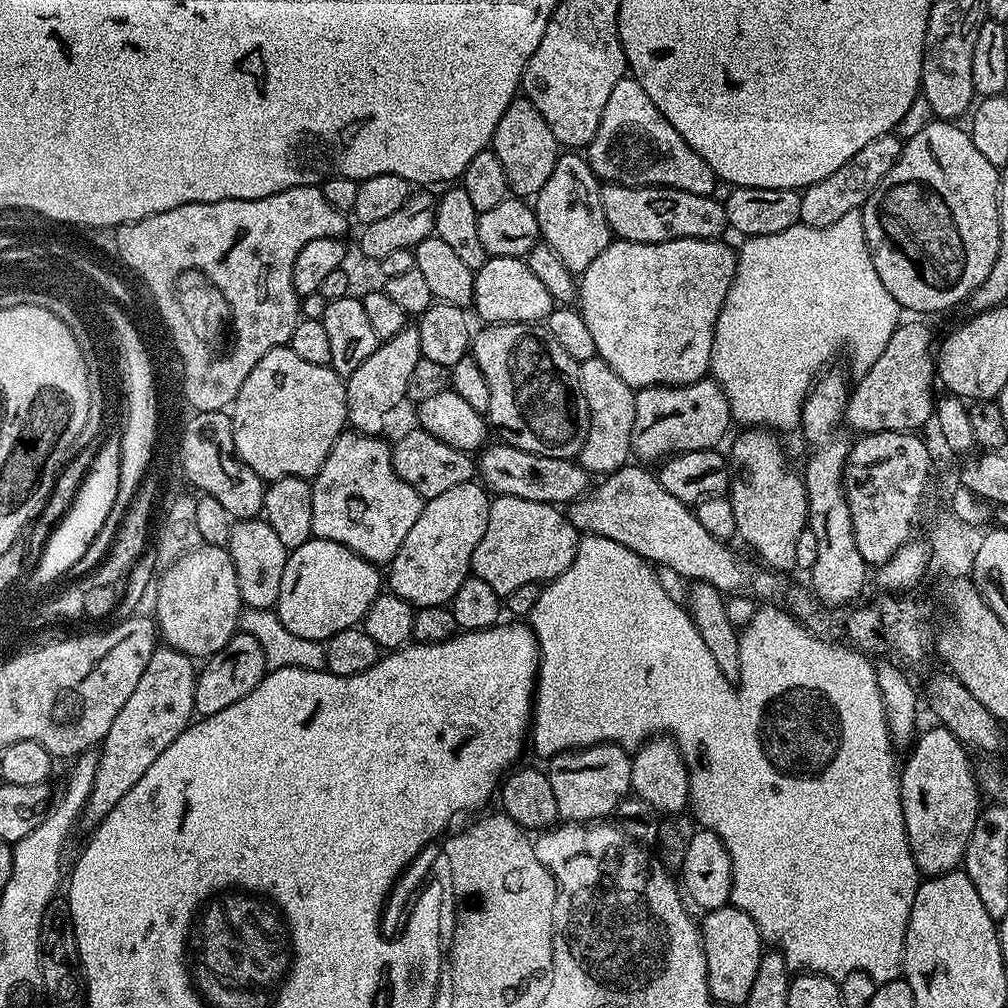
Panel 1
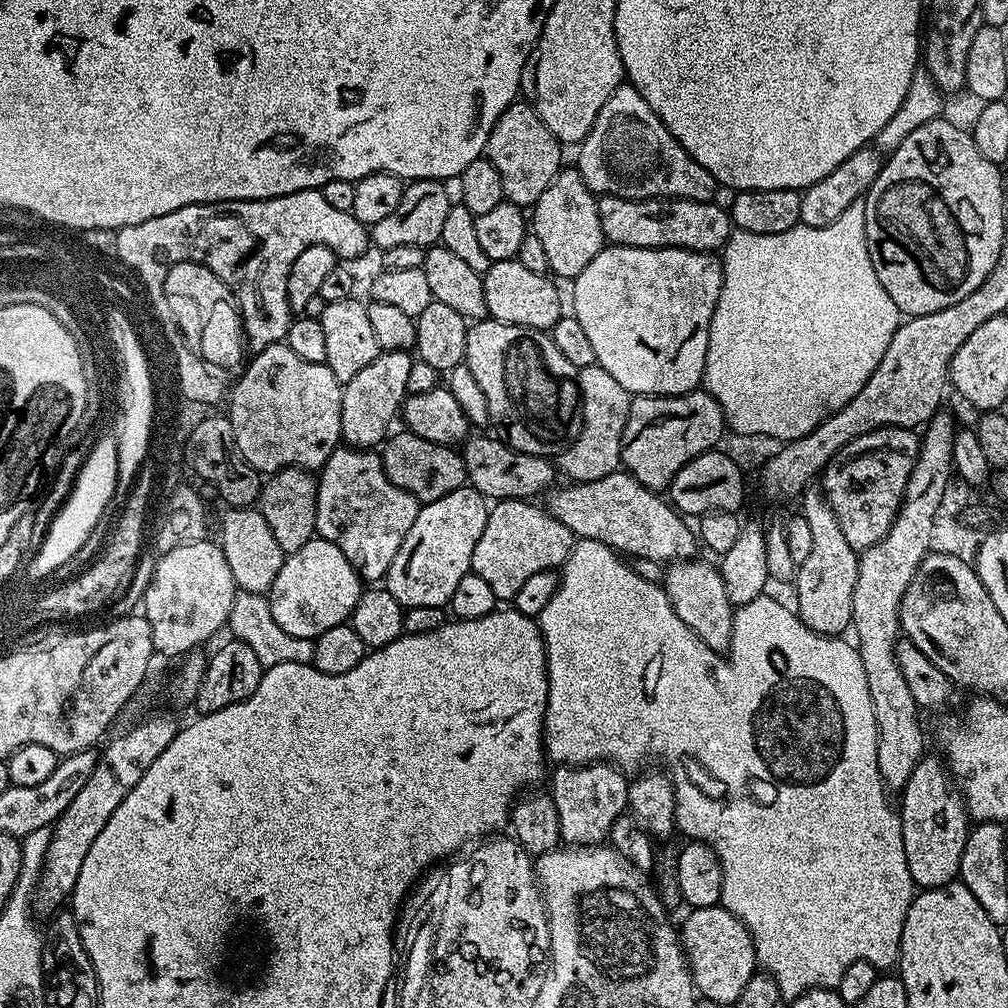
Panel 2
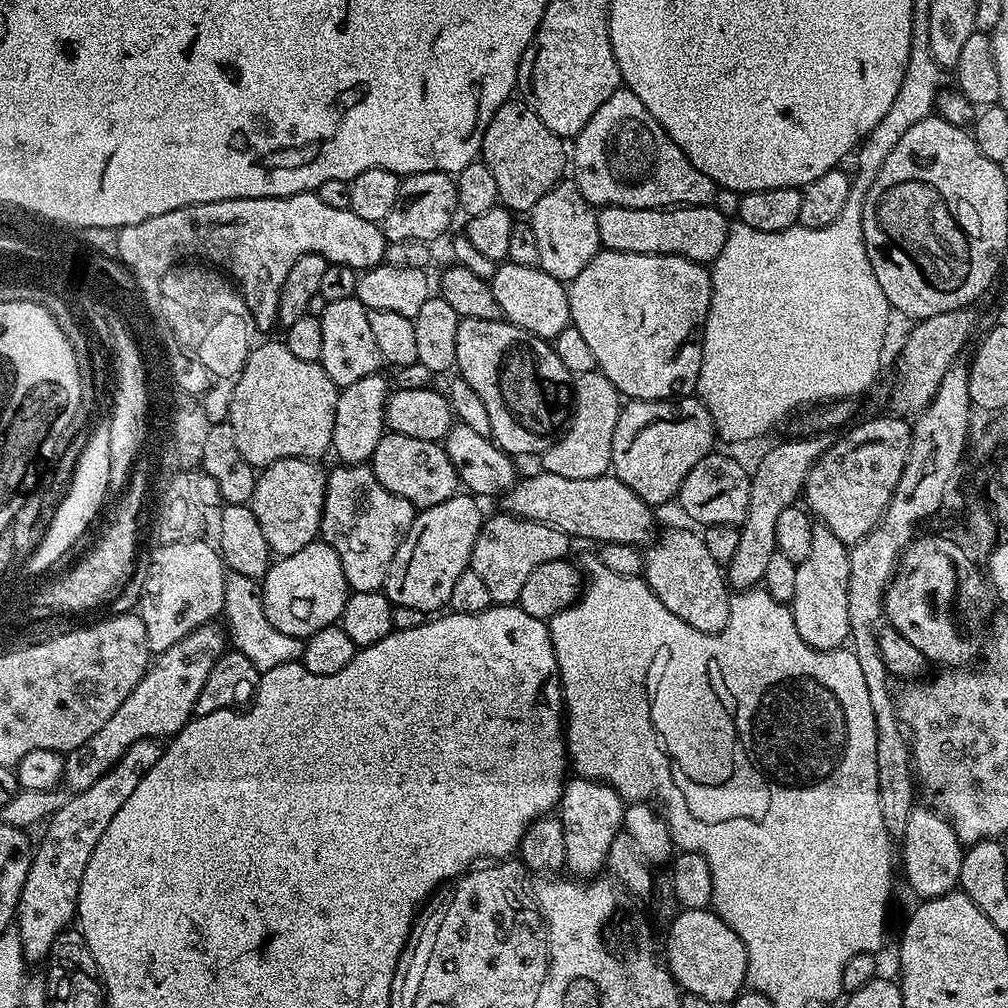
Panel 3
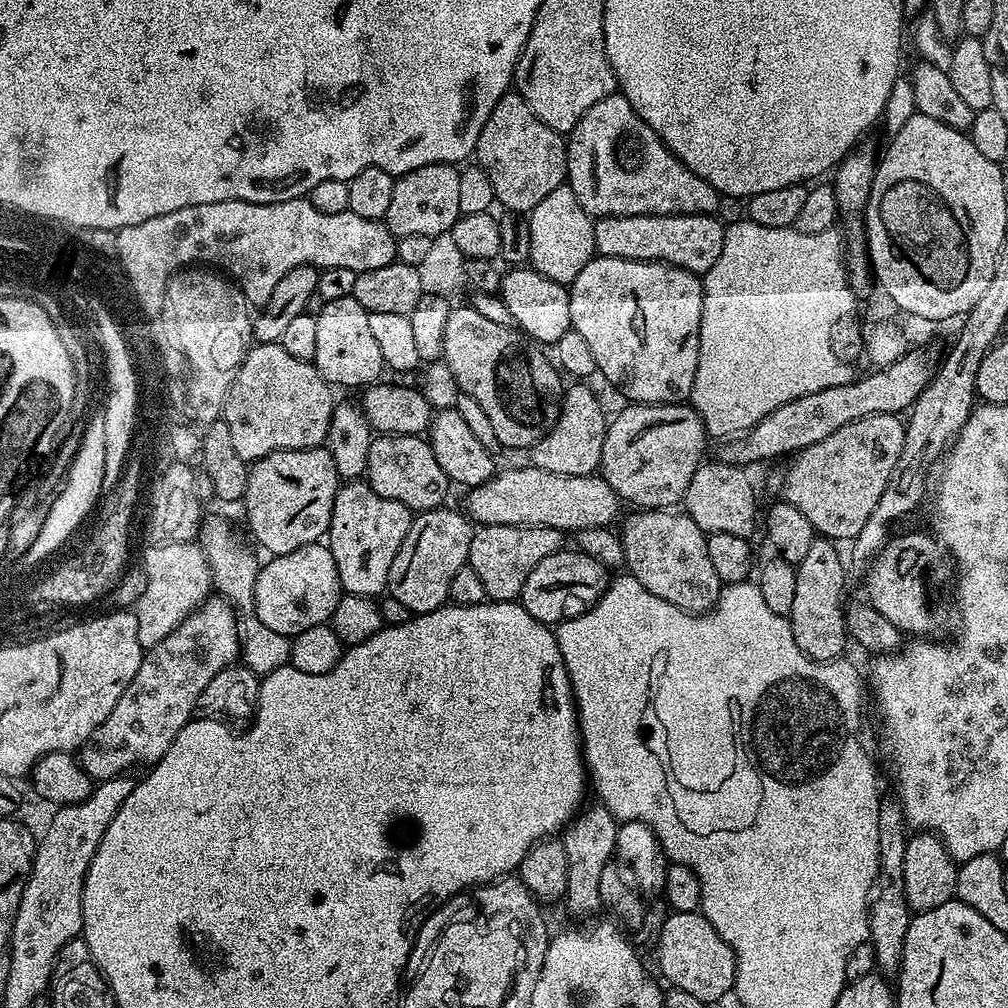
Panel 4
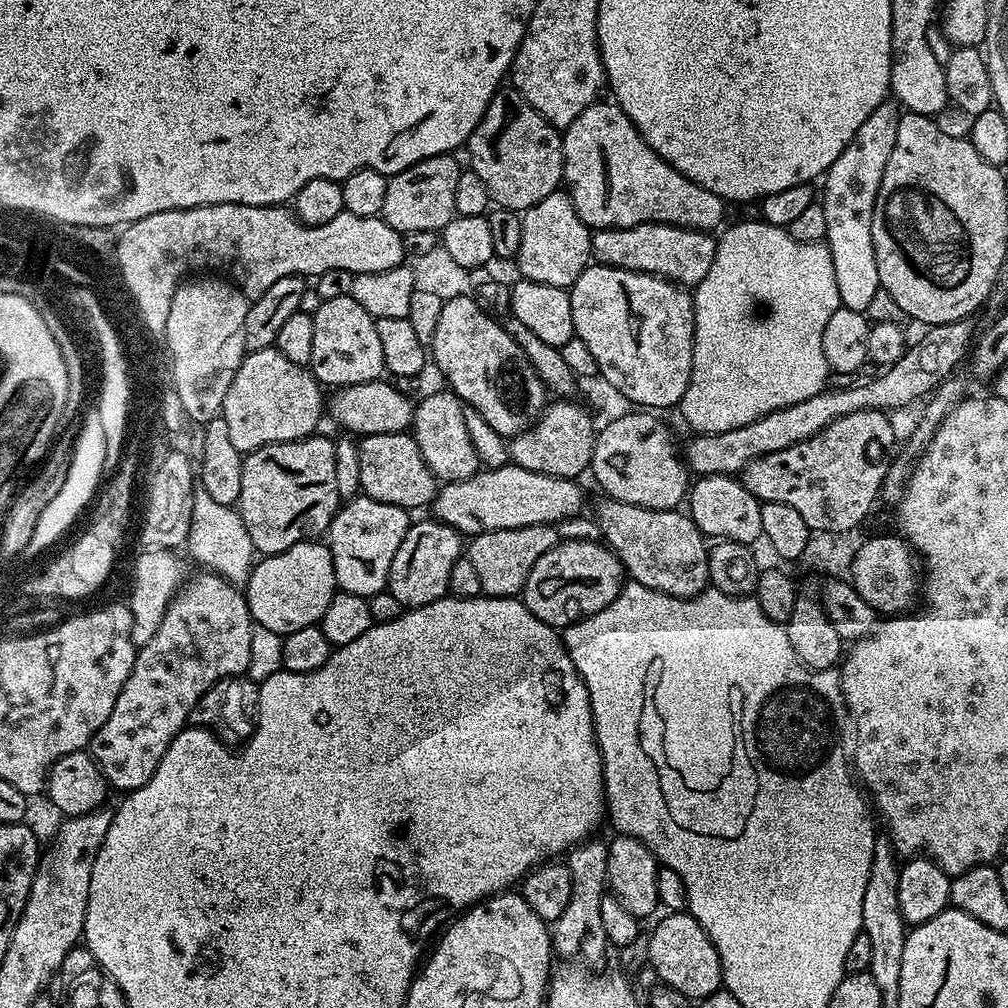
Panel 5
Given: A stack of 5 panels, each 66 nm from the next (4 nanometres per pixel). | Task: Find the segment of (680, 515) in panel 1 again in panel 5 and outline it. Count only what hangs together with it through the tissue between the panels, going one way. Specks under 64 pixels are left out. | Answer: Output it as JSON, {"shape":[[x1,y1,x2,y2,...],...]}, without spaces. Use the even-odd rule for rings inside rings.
{"shape":[[510,462,501,468,484,468,469,480,441,483,430,512,464,538,486,534,490,530,514,530,539,524,556,526,561,520,581,515,584,492,576,484,579,483,575,479,534,474,534,470,522,470,522,466]]}

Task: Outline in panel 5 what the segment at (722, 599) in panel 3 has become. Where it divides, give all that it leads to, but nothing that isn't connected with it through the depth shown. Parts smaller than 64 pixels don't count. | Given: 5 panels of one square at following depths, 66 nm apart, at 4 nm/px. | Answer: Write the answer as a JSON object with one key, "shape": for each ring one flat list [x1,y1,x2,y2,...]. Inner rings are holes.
{"shape":[[608,497,600,499,594,519,598,524,601,539,619,558,625,573,637,584,658,590,667,596,692,599,700,595,709,585,708,546,703,533,697,530,690,516,679,509,670,511,650,510,648,507,633,506]]}

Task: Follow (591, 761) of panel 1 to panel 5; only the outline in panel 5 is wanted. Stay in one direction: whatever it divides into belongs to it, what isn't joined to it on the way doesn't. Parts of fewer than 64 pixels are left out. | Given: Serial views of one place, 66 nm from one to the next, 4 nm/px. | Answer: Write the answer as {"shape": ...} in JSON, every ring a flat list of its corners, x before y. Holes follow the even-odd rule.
{"shape":[[589,838,567,853,570,903,550,928,553,953,561,961,579,962,584,966,596,966,592,964,598,963,610,952,606,929,602,926,602,898,606,895,608,882,608,846,603,839,596,839]]}

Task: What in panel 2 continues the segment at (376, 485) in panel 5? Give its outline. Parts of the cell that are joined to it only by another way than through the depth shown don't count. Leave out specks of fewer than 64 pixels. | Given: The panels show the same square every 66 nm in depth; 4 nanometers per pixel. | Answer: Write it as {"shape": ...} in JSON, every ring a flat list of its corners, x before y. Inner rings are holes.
{"shape":[[401,430,397,436,389,435,384,440,380,461,386,470,386,478,390,478,394,486,409,492,420,504,446,498,446,494,468,484,468,471,463,455,455,447,426,442,426,438,418,438,418,434,407,430]]}

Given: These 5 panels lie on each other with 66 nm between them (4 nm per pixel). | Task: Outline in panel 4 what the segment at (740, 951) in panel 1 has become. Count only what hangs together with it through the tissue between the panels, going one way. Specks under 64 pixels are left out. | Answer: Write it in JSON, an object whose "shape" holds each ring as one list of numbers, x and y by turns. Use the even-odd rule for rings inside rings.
{"shape":[[699,911,672,912,662,926,662,934,656,939,656,964,669,981,671,987,686,990,694,998,702,998,705,1006,712,1006,715,1000,731,993,736,987,736,959,734,950,710,926,710,922]]}

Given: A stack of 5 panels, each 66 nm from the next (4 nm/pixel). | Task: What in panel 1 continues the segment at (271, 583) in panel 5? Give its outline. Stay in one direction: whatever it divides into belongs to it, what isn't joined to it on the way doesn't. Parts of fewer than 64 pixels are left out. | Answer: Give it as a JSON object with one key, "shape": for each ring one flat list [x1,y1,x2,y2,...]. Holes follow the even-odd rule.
{"shape":[[313,538,291,549,274,611,298,638,327,642,338,630,355,628,382,594,381,569,338,542]]}

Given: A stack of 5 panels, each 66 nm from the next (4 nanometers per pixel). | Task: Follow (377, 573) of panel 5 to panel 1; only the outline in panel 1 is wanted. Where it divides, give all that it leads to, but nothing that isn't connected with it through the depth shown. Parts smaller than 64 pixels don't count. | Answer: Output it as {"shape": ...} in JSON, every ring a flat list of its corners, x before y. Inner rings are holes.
{"shape":[[345,430,334,442,322,470,311,481,312,486,312,535,321,540,338,542,354,550,374,565,384,566,395,558,406,534,410,534,425,501,414,490,406,486,394,470,389,441,379,435,368,435,360,431]]}

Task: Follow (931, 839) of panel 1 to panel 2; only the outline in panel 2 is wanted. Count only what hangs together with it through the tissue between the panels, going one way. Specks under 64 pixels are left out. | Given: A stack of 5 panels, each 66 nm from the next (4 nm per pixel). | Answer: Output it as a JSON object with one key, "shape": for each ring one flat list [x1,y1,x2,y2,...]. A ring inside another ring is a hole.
{"shape":[[925,755,918,766,914,766,914,774,910,774,910,782,902,789,904,797,898,803,906,866,910,866,913,885,920,890,946,886,959,877,962,849,966,847,970,831,968,807,964,805,960,789,953,783,945,761,936,756]]}

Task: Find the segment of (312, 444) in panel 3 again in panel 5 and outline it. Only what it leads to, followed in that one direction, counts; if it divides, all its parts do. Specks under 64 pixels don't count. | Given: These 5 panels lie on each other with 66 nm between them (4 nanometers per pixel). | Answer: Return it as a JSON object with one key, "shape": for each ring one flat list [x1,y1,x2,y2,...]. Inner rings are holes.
{"shape":[[275,346,248,352,226,390,222,409,234,446,247,454,267,444,313,435,319,429,320,415,326,412,326,396,320,391,322,385,311,371,305,365,290,362]]}

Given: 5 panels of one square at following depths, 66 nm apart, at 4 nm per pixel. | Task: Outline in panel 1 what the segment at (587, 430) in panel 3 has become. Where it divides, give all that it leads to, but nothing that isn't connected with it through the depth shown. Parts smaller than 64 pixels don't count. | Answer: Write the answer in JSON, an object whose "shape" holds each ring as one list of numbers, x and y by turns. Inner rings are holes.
{"shape":[[599,356,589,360,579,361,580,385,582,394,588,403,590,414,590,430,586,434,586,442,582,446,578,463,589,474,595,474,603,478,610,472,617,472,629,463,632,452,632,431,634,430,634,406,636,405,636,392,605,360]]}

